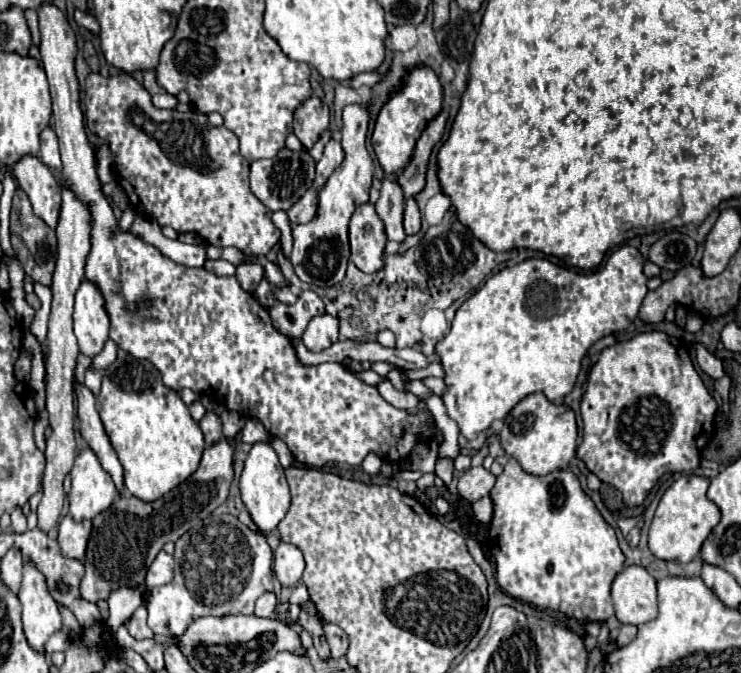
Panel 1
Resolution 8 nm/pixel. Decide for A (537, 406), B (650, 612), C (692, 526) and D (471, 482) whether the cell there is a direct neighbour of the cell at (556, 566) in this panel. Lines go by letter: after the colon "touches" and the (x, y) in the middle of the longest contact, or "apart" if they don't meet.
A: touches (533, 473)
B: touches (610, 590)
C: apart
D: touches (492, 486)

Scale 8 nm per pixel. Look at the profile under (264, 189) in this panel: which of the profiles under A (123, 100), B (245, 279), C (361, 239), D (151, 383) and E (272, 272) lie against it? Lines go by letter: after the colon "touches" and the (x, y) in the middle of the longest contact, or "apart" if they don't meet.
A: touches (254, 193)
B: apart
C: apart
D: apart
E: apart

